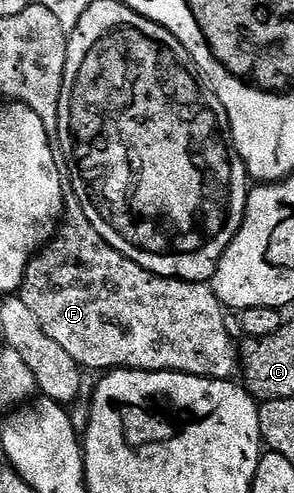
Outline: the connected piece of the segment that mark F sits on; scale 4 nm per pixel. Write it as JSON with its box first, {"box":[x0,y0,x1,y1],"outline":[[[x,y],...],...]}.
{"box":[19,231,239,379],"outline":[[[69,231],[65,236],[54,238],[40,254],[30,258],[19,292],[19,298],[39,323],[39,329],[55,341],[67,357],[74,359],[78,368],[86,372],[174,371],[177,375],[194,375],[197,379],[229,379],[238,374],[239,359],[233,356],[233,339],[221,316],[223,307],[212,294],[206,293],[202,299],[160,295],[140,270],[121,261],[112,263],[110,256],[82,231]]]}

